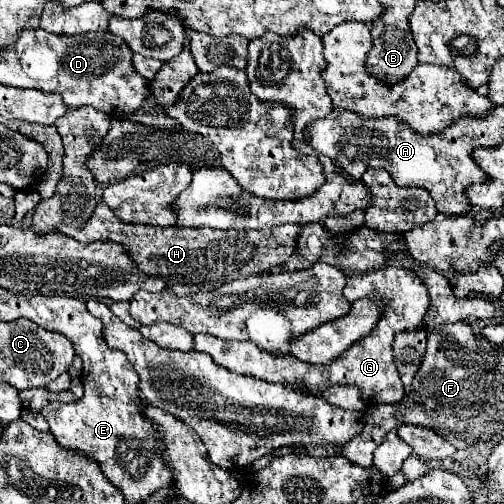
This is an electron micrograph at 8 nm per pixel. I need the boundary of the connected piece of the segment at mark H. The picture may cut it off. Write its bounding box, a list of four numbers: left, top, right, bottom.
[59,203,305,297]

